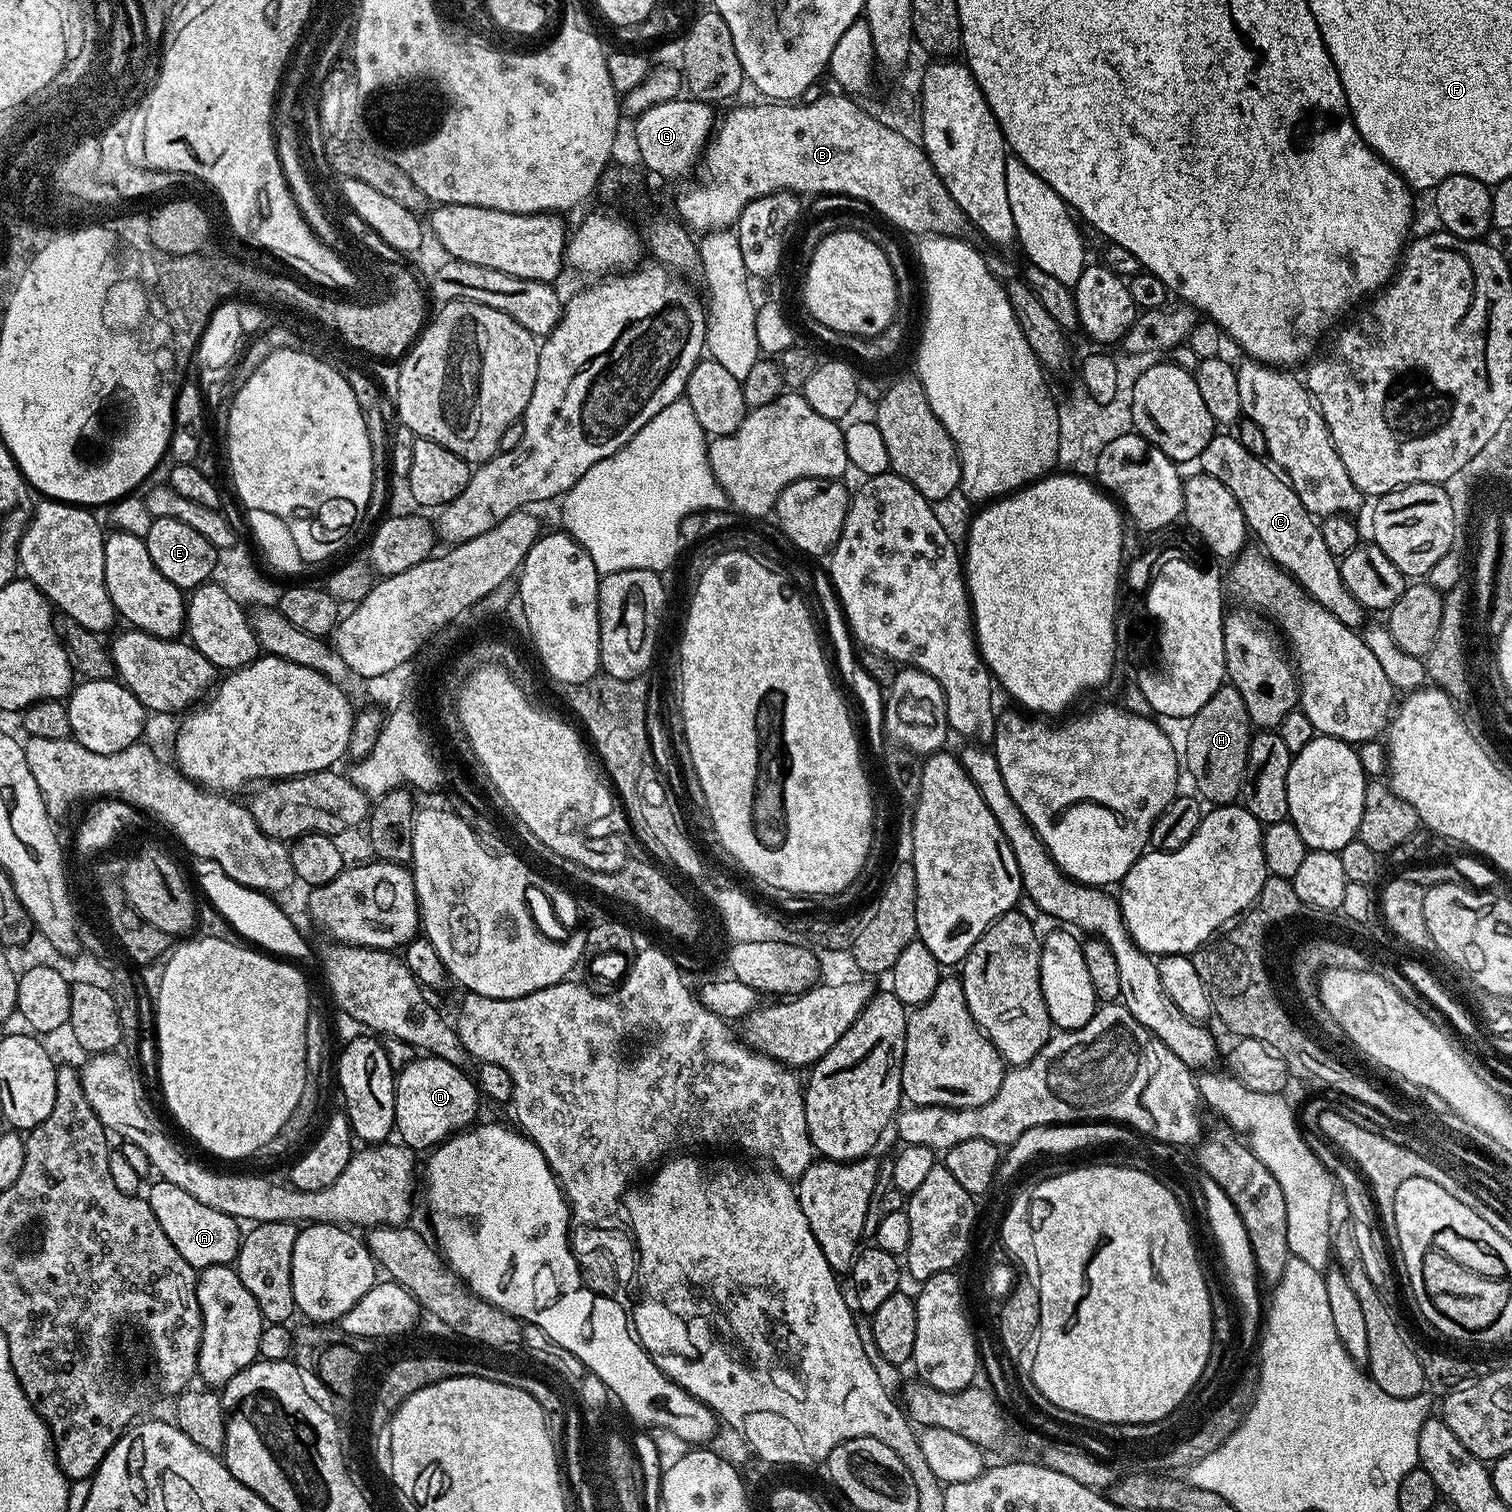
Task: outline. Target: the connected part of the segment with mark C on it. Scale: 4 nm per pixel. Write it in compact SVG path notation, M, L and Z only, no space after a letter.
M1217 434L1212 437L1206 450L1202 450L1198 468L1210 478L1218 478L1218 482L1222 482L1222 486L1226 486L1226 490L1230 490L1230 494L1234 494L1244 515L1244 521L1248 524L1249 533L1255 539L1256 536L1260 539L1259 547L1263 549L1268 559L1273 560L1279 568L1283 568L1289 576L1293 576L1304 587L1308 596L1314 598L1314 602L1318 602L1326 610L1330 610L1330 614L1334 614L1334 618L1338 618L1338 622L1342 622L1348 628L1359 629L1361 627L1360 623L1366 616L1365 609L1361 608L1358 598L1354 598L1354 594L1350 594L1350 590L1346 590L1346 582L1342 582L1338 558L1334 554L1330 554L1330 549L1326 547L1319 523L1314 519L1312 513L1306 510L1306 506L1302 506L1298 494L1294 494L1292 485L1271 463L1250 454L1250 450L1246 450L1246 446L1242 446L1242 442L1238 442L1235 435Z

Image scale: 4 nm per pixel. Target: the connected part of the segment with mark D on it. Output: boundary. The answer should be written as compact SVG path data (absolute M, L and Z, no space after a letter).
M429 1054L415 1058L398 1072L394 1132L399 1143L415 1150L428 1150L439 1145L445 1138L467 1129L477 1119L478 1088L473 1077L471 1080L466 1073L468 1072L463 1067L451 1065L450 1062Z

